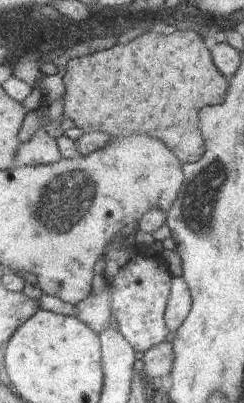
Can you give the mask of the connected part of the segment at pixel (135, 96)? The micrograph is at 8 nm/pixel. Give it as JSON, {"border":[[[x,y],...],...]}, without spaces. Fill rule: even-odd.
{"border":[[[192,25],[187,28],[177,28],[176,31],[169,34],[157,34],[157,32],[147,32],[141,38],[135,38],[133,42],[125,46],[113,46],[111,50],[103,50],[91,56],[83,58],[73,58],[67,66],[67,72],[64,74],[65,84],[67,86],[67,98],[64,101],[64,116],[70,118],[75,126],[81,128],[84,133],[92,133],[95,130],[113,134],[123,132],[123,130],[143,130],[151,132],[153,136],[159,136],[165,140],[165,108],[169,124],[179,124],[183,122],[191,136],[183,136],[183,132],[169,130],[169,140],[177,140],[173,152],[177,152],[177,158],[181,162],[197,162],[205,154],[205,140],[199,132],[199,110],[209,104],[221,104],[223,96],[227,94],[227,78],[217,70],[212,51],[198,31]]]}

